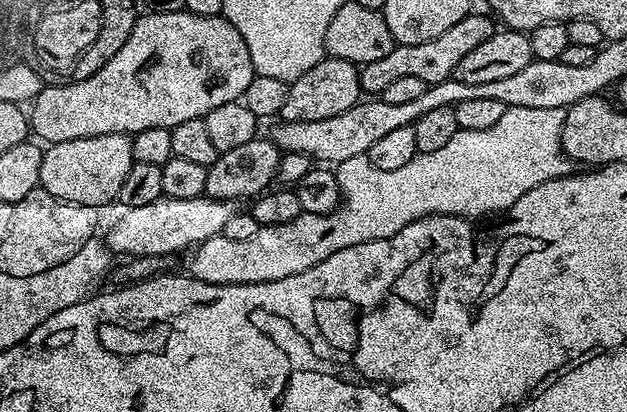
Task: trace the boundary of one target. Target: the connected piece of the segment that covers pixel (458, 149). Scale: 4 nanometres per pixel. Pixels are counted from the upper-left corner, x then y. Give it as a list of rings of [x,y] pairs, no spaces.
[[[509,107],[502,113],[502,121],[498,121],[498,125],[490,125],[490,129],[478,129],[477,131],[456,131],[454,137],[450,137],[450,142],[442,149],[438,149],[434,153],[418,153],[406,165],[402,165],[402,169],[378,169],[368,160],[367,155],[359,155],[358,157],[350,157],[350,161],[342,161],[335,168],[336,180],[340,186],[340,205],[332,212],[331,215],[305,215],[300,214],[289,223],[283,223],[277,227],[261,227],[258,233],[254,233],[254,237],[250,237],[250,241],[242,241],[241,243],[227,242],[223,235],[215,235],[210,241],[201,243],[199,247],[191,252],[192,268],[190,274],[193,279],[198,281],[206,281],[214,285],[234,285],[235,283],[265,283],[266,281],[278,281],[282,277],[290,277],[294,273],[302,273],[306,269],[310,269],[314,265],[318,265],[318,261],[326,261],[326,257],[330,257],[334,253],[338,253],[342,249],[350,249],[350,245],[362,245],[366,241],[378,241],[379,239],[389,239],[394,233],[398,233],[406,225],[410,225],[414,221],[418,221],[424,215],[457,215],[463,219],[473,221],[479,220],[479,215],[488,215],[484,217],[492,217],[495,211],[499,213],[507,212],[509,207],[514,205],[514,201],[518,201],[518,197],[526,197],[526,193],[530,193],[530,189],[534,189],[538,185],[542,185],[551,179],[562,179],[570,171],[570,160],[564,154],[562,149],[562,127],[564,125],[565,109],[522,109],[521,107]]]

